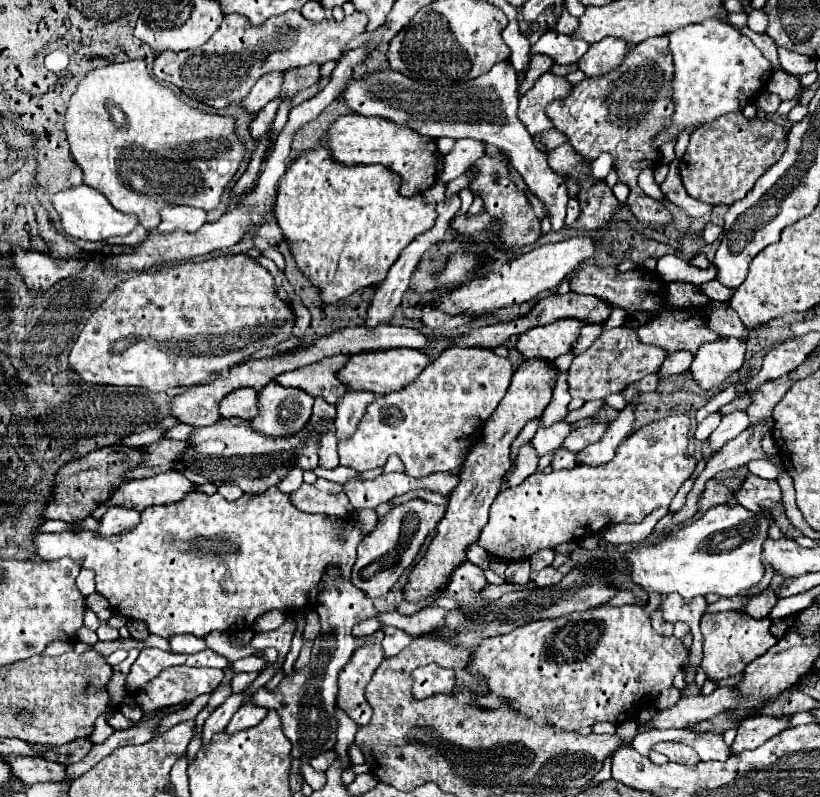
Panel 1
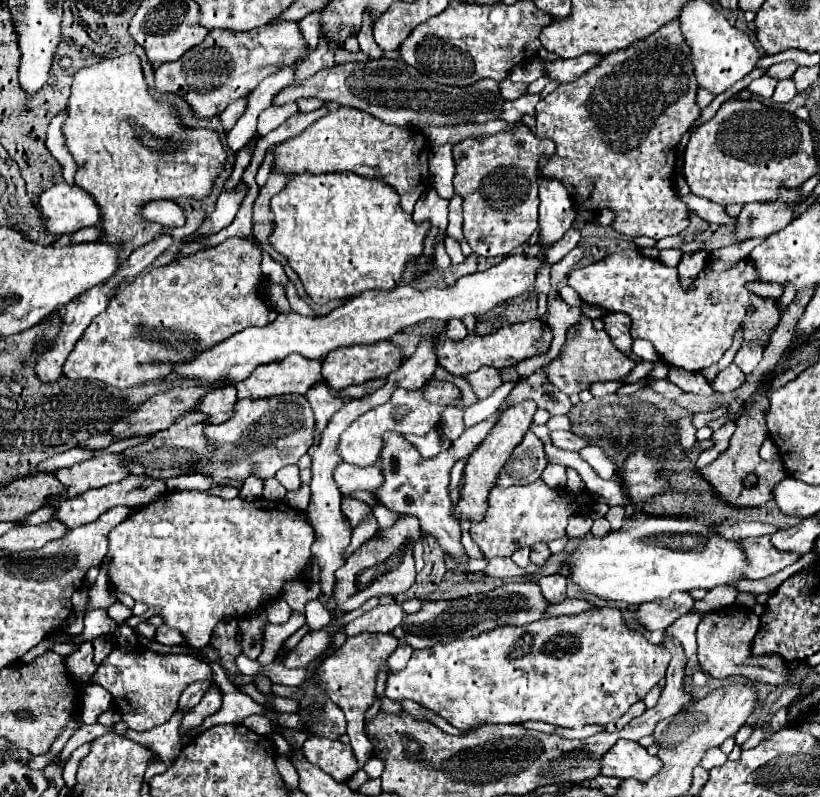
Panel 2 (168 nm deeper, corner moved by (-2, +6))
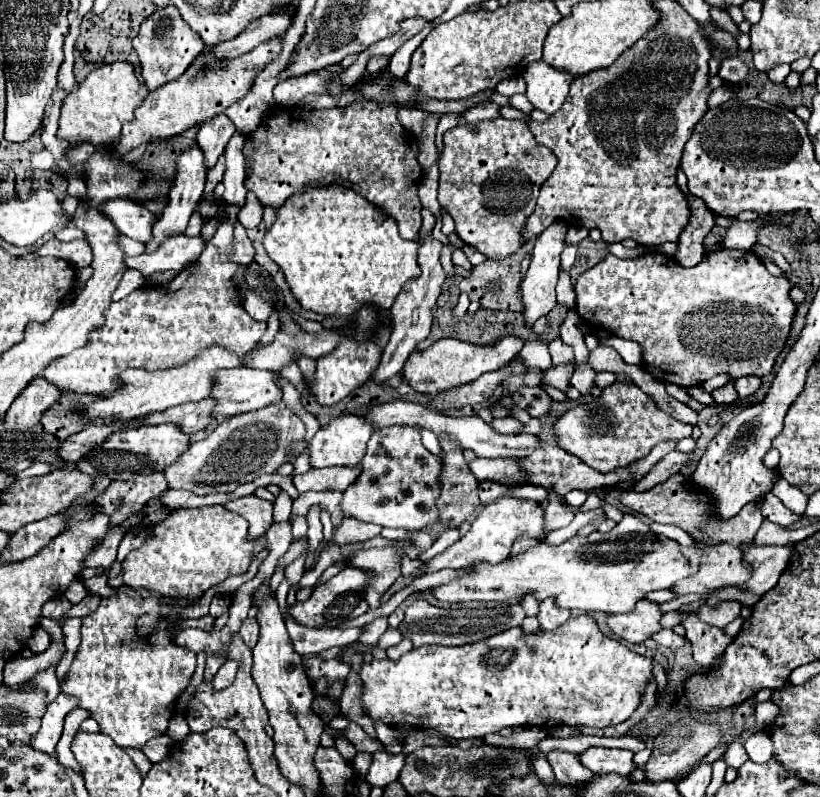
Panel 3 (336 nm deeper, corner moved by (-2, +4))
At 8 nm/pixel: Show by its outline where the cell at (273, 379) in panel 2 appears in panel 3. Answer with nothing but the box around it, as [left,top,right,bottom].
[211,367,283,417]

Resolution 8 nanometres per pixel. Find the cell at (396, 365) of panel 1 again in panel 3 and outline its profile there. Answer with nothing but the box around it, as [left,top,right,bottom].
[309,339,381,405]

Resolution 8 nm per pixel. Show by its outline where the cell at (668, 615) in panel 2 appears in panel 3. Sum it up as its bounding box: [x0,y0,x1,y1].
[607,599,663,643]

